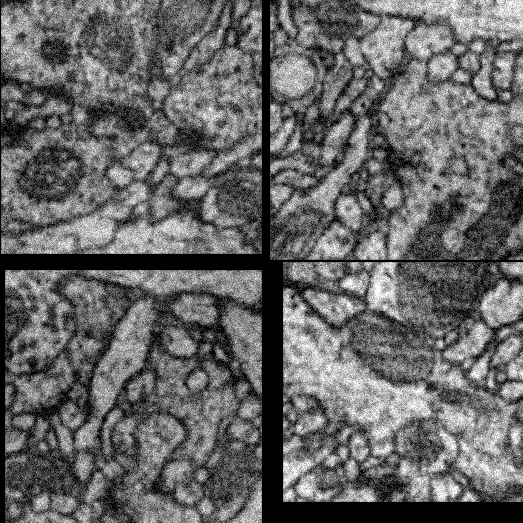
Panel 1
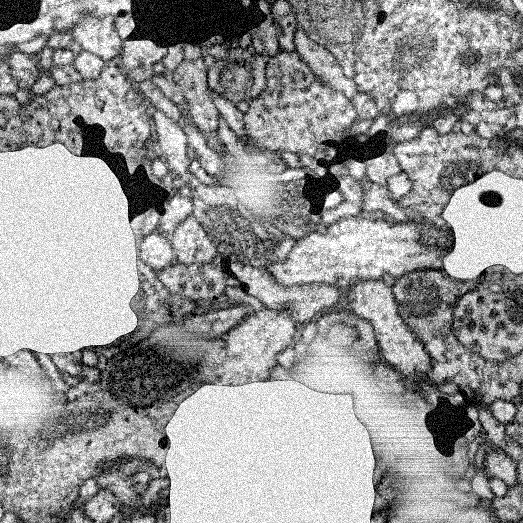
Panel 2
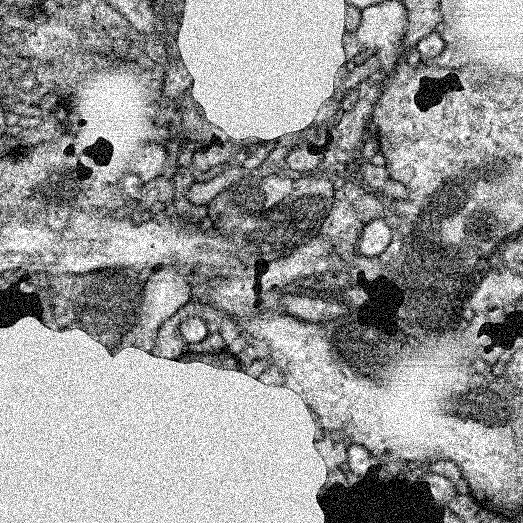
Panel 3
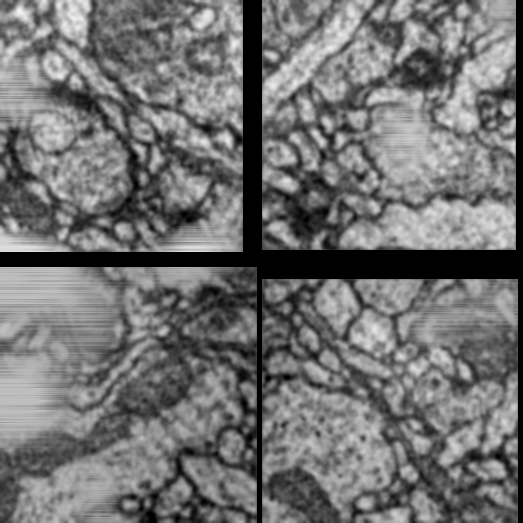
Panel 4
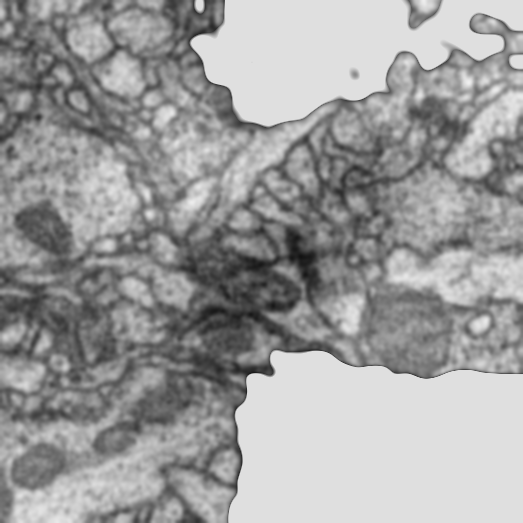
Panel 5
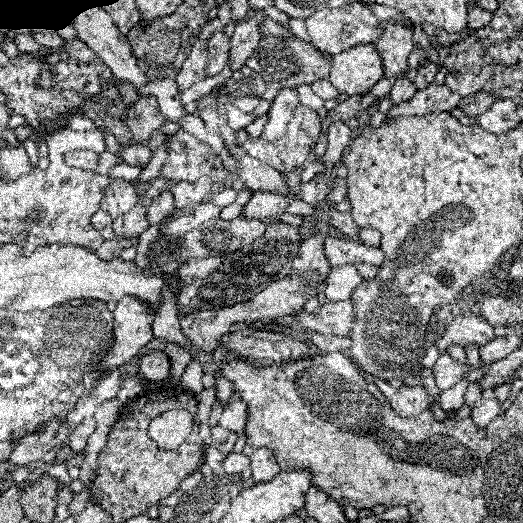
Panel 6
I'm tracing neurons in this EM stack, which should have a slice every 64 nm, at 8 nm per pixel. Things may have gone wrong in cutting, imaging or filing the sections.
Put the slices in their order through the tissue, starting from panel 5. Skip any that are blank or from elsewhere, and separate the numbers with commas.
5, 4, 6, 3, 2, 1

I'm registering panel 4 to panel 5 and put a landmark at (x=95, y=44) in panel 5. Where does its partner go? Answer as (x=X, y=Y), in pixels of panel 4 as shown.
(x=343, y=302)

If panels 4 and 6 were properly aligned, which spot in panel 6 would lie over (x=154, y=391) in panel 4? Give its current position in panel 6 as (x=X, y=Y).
(x=338, y=400)

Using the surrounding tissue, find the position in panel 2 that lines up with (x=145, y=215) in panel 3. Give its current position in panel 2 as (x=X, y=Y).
(x=382, y=215)

